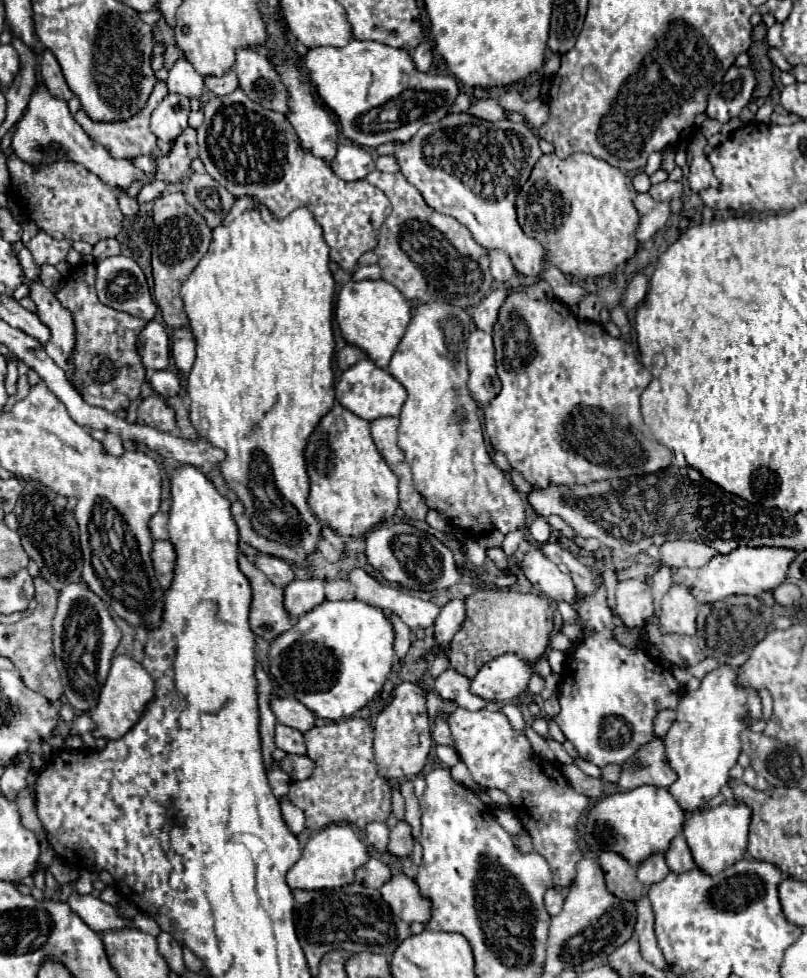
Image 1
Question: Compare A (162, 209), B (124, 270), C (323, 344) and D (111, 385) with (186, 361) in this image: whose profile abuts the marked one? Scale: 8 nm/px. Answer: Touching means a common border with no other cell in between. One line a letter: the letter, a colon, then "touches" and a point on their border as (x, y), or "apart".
A: touches (180, 327)
B: apart
C: touches (194, 349)
D: apart

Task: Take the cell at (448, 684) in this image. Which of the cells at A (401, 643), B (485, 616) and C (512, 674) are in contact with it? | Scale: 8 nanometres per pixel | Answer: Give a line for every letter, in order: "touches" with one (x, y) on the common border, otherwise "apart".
A: apart
B: touches (460, 672)
C: touches (474, 693)

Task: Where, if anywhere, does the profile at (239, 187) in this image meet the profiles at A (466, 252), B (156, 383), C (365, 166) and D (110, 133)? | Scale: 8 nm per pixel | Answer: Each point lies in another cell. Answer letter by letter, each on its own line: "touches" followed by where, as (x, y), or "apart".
A: touches (390, 205)
B: apart
C: touches (341, 177)
D: apart

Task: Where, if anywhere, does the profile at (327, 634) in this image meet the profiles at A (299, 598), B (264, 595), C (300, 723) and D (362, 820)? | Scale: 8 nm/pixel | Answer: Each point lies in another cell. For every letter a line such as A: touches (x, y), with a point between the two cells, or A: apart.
A: touches (310, 610)
B: touches (282, 632)
C: touches (300, 703)
D: touches (342, 719)

